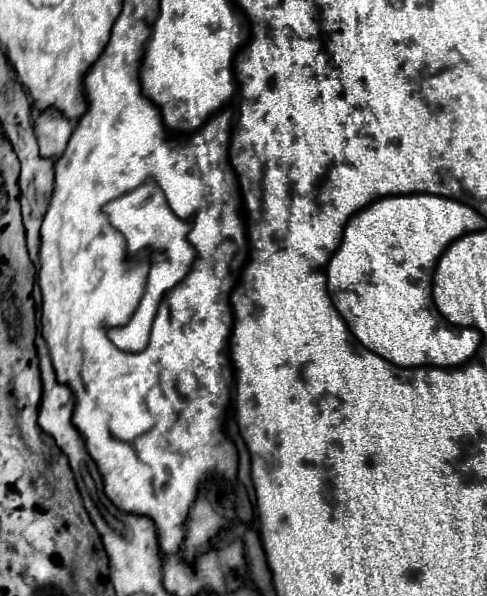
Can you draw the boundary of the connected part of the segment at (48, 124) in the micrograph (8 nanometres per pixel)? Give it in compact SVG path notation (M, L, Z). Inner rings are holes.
M47 108L41 110L39 116L33 120L33 130L41 148L41 156L57 160L67 146L73 124L59 110Z

